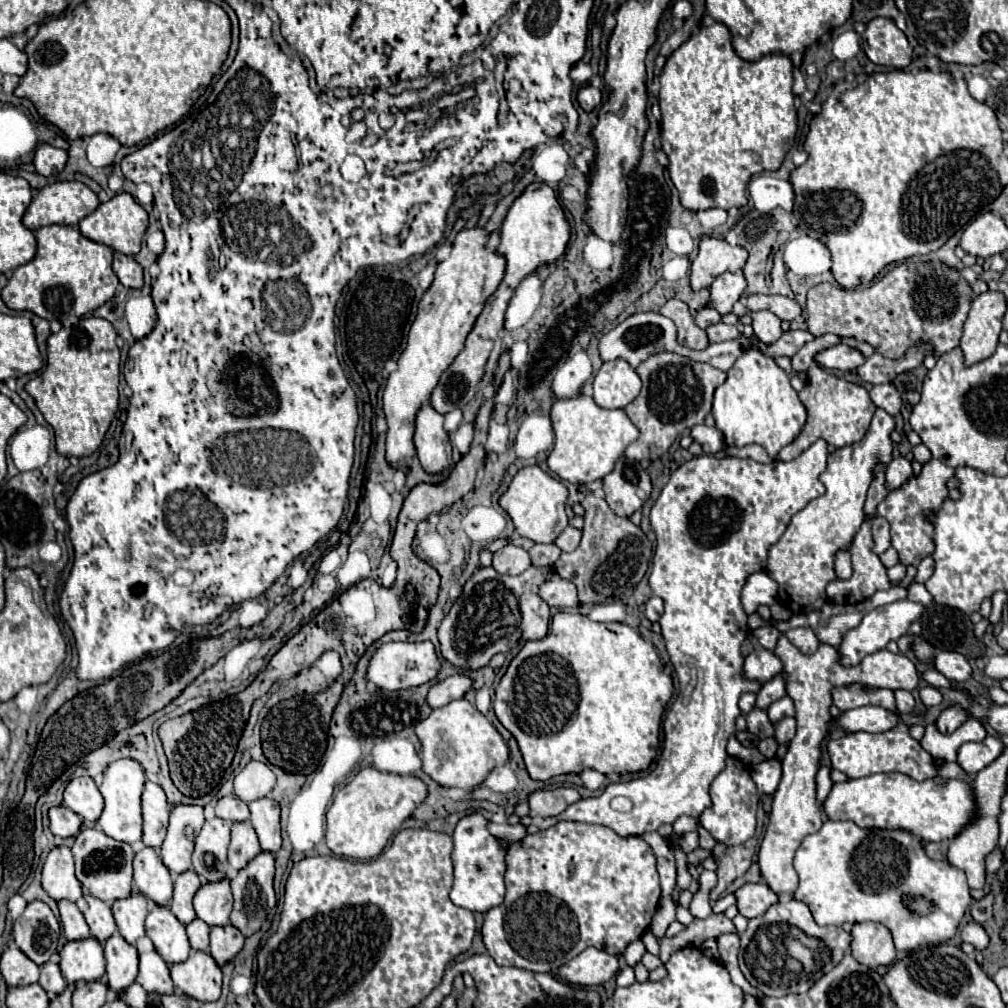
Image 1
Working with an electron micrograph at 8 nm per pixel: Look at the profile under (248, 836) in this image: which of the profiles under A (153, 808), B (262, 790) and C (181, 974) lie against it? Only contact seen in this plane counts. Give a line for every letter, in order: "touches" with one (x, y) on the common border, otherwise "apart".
A: apart
B: apart
C: apart

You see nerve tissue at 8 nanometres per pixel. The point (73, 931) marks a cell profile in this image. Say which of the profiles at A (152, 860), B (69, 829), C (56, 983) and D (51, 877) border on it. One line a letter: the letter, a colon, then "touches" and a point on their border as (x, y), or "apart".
A: apart
B: apart
C: apart
D: touches (67, 898)

